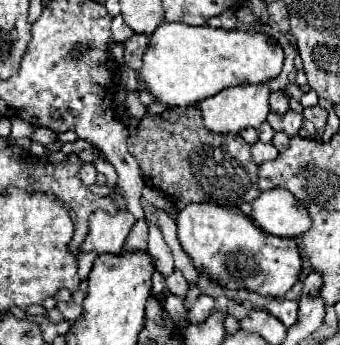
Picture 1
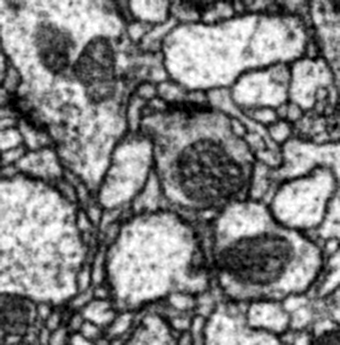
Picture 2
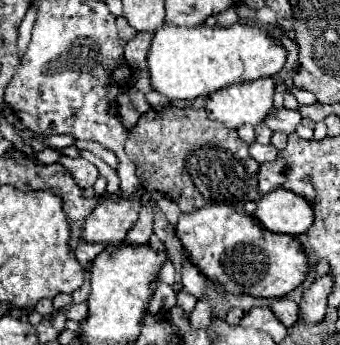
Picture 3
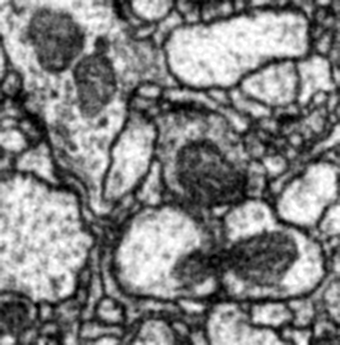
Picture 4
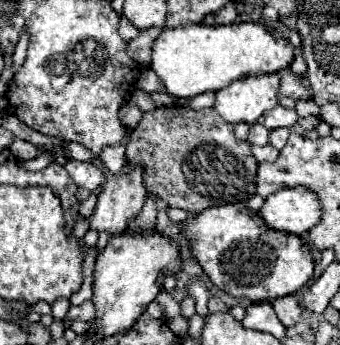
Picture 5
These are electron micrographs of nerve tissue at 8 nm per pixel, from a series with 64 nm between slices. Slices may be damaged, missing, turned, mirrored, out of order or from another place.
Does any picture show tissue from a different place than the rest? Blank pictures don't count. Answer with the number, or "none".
none

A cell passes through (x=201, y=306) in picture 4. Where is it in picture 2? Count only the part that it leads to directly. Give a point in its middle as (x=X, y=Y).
(x=182, y=302)

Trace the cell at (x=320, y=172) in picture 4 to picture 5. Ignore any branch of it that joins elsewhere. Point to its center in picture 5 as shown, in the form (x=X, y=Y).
(x=290, y=211)

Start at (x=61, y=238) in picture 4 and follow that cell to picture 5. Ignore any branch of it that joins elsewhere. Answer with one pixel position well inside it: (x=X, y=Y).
(x=13, y=242)

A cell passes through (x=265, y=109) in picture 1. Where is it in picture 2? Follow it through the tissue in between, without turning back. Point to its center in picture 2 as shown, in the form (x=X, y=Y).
(x=258, y=89)

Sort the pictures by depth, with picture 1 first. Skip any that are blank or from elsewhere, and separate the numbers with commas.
1, 3, 5, 2, 4

